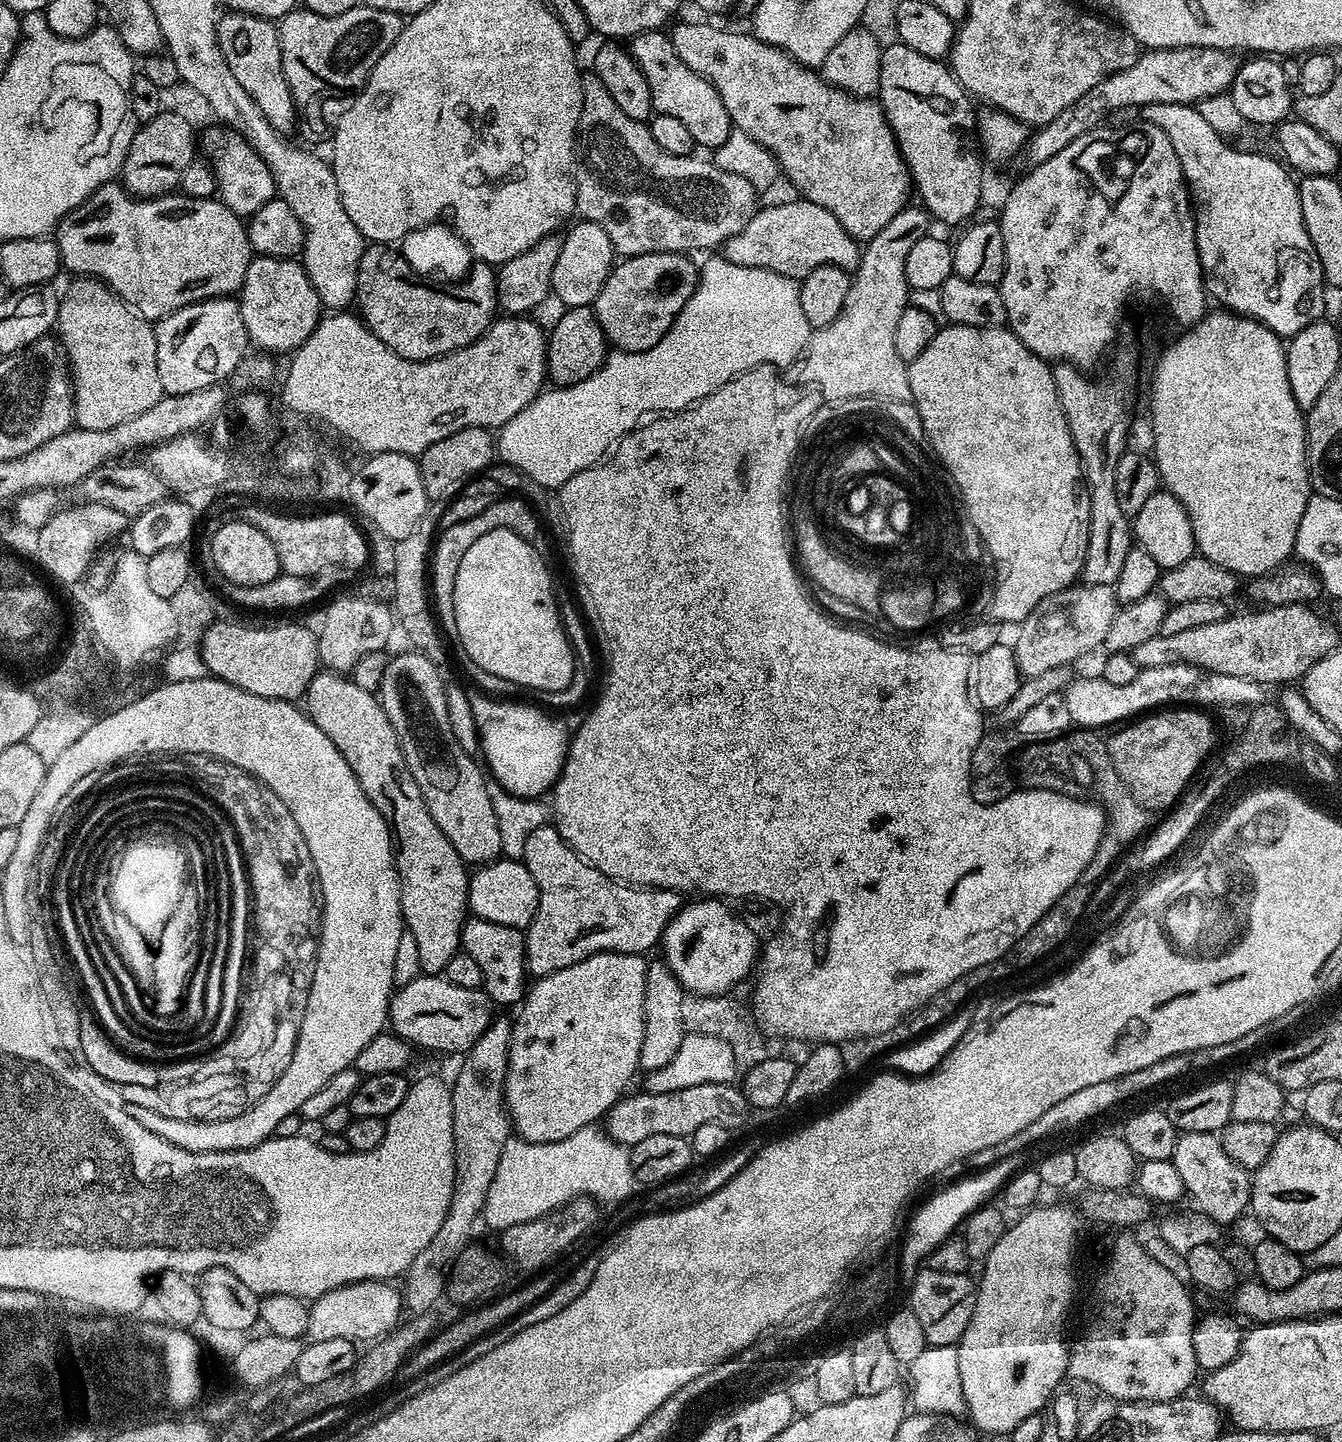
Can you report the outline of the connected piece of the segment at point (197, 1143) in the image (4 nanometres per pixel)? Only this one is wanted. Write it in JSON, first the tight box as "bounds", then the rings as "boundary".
{"bounds":[17,678,406,1152],"boundary":[[[205,678],[196,681],[174,681],[172,683],[164,682],[159,686],[152,688],[146,695],[130,702],[128,705],[119,705],[107,713],[106,716],[90,726],[84,734],[76,742],[71,743],[62,754],[55,758],[54,762],[50,762],[44,769],[44,777],[42,778],[42,786],[38,786],[38,794],[34,794],[34,799],[30,801],[30,810],[26,810],[26,815],[22,817],[22,822],[17,826],[18,842],[22,848],[28,848],[32,854],[44,850],[45,840],[48,839],[53,831],[52,819],[56,816],[56,811],[60,808],[60,803],[75,790],[80,784],[83,776],[92,776],[95,772],[100,772],[103,768],[108,768],[111,764],[116,764],[119,760],[128,760],[131,756],[144,756],[147,752],[162,752],[160,754],[181,754],[185,752],[197,752],[198,754],[206,754],[213,760],[219,760],[226,764],[233,764],[242,770],[246,770],[251,776],[256,776],[266,786],[270,786],[270,790],[274,790],[274,794],[278,794],[278,798],[282,798],[282,802],[286,802],[286,810],[290,810],[290,814],[294,818],[294,822],[298,822],[298,830],[302,830],[302,834],[306,838],[306,846],[310,846],[310,858],[316,867],[318,877],[318,895],[322,901],[322,919],[320,922],[320,949],[316,955],[316,965],[314,966],[314,982],[310,986],[310,994],[306,1002],[306,1014],[302,1018],[302,1026],[300,1033],[296,1039],[296,1049],[290,1058],[290,1066],[286,1066],[286,1070],[282,1070],[282,1078],[278,1078],[278,1082],[274,1082],[270,1086],[270,1090],[264,1092],[257,1104],[250,1106],[250,1110],[246,1110],[242,1114],[238,1114],[238,1118],[222,1118],[221,1120],[183,1120],[182,1118],[165,1118],[164,1115],[158,1114],[158,1110],[145,1110],[142,1106],[127,1105],[130,1118],[134,1118],[134,1122],[144,1126],[146,1130],[150,1130],[150,1134],[156,1134],[158,1138],[162,1138],[166,1142],[170,1142],[174,1146],[178,1146],[182,1150],[190,1150],[191,1152],[237,1152],[238,1150],[246,1150],[253,1148],[263,1142],[263,1140],[271,1140],[274,1137],[278,1127],[278,1122],[282,1119],[299,1113],[302,1102],[306,1102],[306,1098],[310,1098],[318,1090],[322,1090],[322,1086],[326,1086],[326,1082],[330,1082],[330,1078],[334,1078],[334,1074],[338,1074],[338,1070],[346,1070],[355,1065],[358,1054],[362,1054],[366,1042],[370,1042],[370,1038],[380,1035],[385,1031],[386,1025],[389,1023],[388,1005],[392,1003],[394,995],[394,953],[398,950],[398,938],[402,938],[402,934],[406,931],[404,926],[404,915],[402,914],[402,906],[400,905],[400,876],[396,872],[396,858],[394,855],[394,841],[392,838],[392,829],[383,814],[370,802],[370,798],[366,798],[366,794],[362,790],[362,786],[358,782],[358,778],[354,778],[354,770],[350,770],[350,766],[346,762],[346,758],[342,758],[342,754],[338,754],[338,750],[334,746],[334,742],[330,742],[330,738],[326,738],[326,734],[322,734],[322,730],[318,730],[318,726],[314,726],[314,722],[308,716],[307,711],[296,709],[295,703],[286,700],[271,700],[270,698],[262,698],[258,694],[250,694],[246,690],[242,690],[238,686],[228,684],[225,680],[215,678]]]}

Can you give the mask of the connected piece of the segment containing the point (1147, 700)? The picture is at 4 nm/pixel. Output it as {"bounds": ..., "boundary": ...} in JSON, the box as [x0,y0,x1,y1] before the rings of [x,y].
{"bounds":[1063,662,1201,728],"boundary":[[[1185,662],[1163,664],[1157,668],[1142,668],[1138,678],[1134,678],[1134,682],[1126,682],[1126,686],[1110,686],[1110,682],[1106,682],[1103,678],[1096,678],[1096,680],[1076,678],[1068,684],[1063,698],[1070,709],[1073,725],[1085,728],[1116,726],[1129,718],[1139,717],[1157,706],[1167,705],[1169,703],[1167,700],[1176,700],[1183,692],[1191,693],[1201,675],[1201,669]]]}

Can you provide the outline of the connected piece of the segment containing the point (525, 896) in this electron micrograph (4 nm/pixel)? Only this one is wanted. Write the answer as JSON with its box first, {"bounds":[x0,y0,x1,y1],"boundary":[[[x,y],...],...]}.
{"bounds":[468,858,540,930],"boundary":[[[497,858],[490,864],[477,867],[471,873],[468,881],[468,907],[471,915],[477,920],[498,922],[502,926],[510,926],[511,928],[519,928],[521,930],[527,929],[528,924],[538,910],[539,897],[540,891],[534,882],[534,874],[530,874],[528,867],[520,860]]]}

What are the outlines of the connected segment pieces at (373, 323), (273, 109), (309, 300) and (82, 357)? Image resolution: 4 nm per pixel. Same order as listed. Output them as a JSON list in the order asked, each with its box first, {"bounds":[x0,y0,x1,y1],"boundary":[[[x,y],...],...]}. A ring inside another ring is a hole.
[{"bounds":[355,247,498,360],"boundary":[[[365,247],[362,258],[358,262],[358,274],[356,275],[356,299],[355,303],[360,304],[358,309],[359,315],[362,317],[369,330],[375,334],[390,350],[394,350],[394,354],[398,354],[407,360],[436,360],[440,356],[444,356],[447,352],[453,352],[459,348],[465,348],[467,344],[472,344],[482,333],[488,329],[493,320],[498,316],[498,305],[496,298],[490,298],[490,294],[486,294],[488,288],[484,288],[482,296],[476,296],[476,302],[472,306],[472,302],[468,304],[468,314],[464,316],[444,316],[444,314],[434,314],[434,298],[424,296],[420,288],[412,288],[406,284],[384,284],[384,276],[382,276],[382,266],[380,266],[380,254],[376,254],[376,250],[369,250]]]},{"bounds":[216,10,298,134],"boundary":[[[228,10],[216,21],[216,37],[226,58],[226,66],[234,70],[234,78],[238,78],[242,90],[246,90],[246,94],[254,98],[266,122],[270,122],[274,130],[285,134],[291,133],[291,128],[298,124],[298,116],[296,120],[298,105],[292,98],[286,74],[282,70],[279,27],[267,16]]]},{"bounds":[238,255,322,353],"boundary":[[[253,255],[246,270],[244,284],[238,293],[242,322],[246,322],[246,334],[261,353],[295,353],[310,338],[316,324],[322,318],[322,305],[303,263],[287,256]]]},{"bounds":[55,278,164,430],"boundary":[[[76,278],[68,293],[60,296],[55,331],[67,355],[72,374],[72,419],[77,429],[110,430],[146,414],[154,402],[164,397],[162,377],[158,375],[158,342],[155,327],[135,312],[102,280]]]}]

